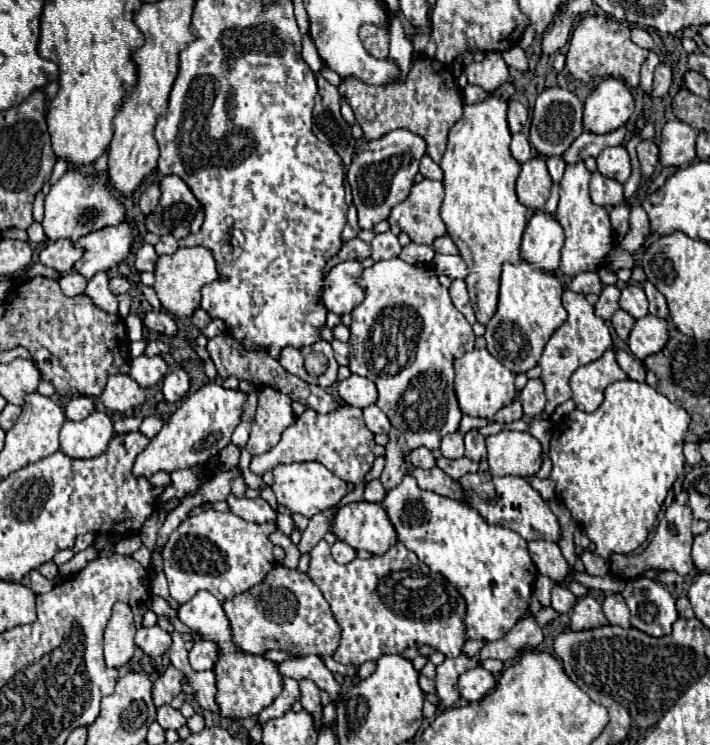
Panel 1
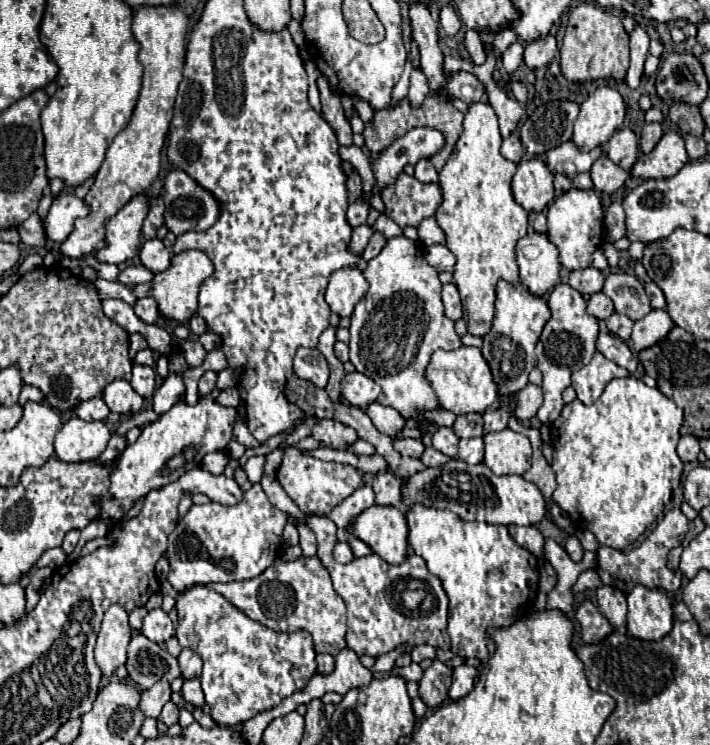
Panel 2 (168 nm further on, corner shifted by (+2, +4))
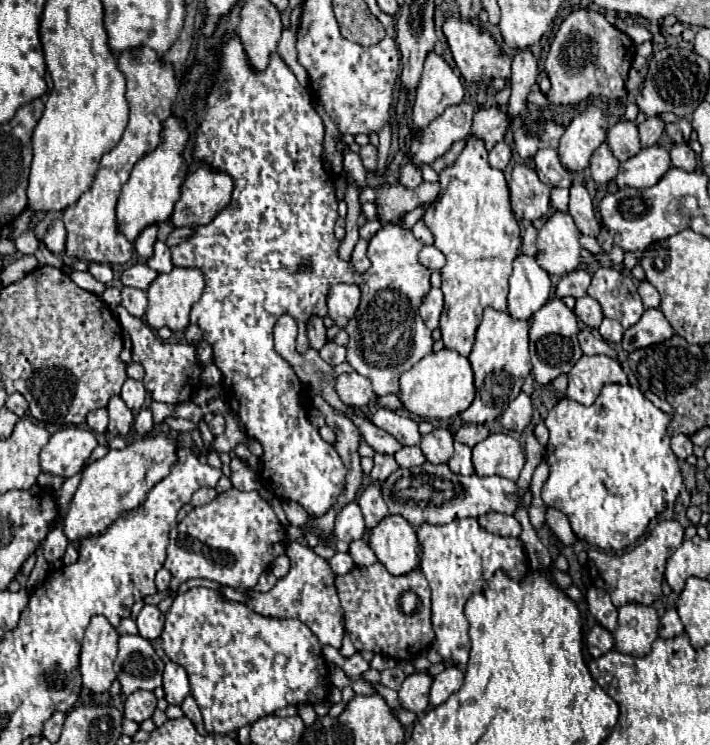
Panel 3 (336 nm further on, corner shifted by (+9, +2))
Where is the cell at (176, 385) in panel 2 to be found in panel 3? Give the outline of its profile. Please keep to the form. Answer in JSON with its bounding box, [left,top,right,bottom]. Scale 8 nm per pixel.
[134,409,154,435]

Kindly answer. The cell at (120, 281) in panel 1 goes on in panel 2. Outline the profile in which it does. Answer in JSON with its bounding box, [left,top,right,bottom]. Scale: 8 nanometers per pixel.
[117,265,153,287]

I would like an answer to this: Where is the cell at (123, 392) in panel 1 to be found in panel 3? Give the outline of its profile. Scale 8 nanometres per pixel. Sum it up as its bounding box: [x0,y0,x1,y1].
[108,397,134,437]

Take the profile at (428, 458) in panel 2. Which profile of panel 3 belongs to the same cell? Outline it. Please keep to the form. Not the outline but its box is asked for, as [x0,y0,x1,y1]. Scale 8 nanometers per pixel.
[394,447,426,467]

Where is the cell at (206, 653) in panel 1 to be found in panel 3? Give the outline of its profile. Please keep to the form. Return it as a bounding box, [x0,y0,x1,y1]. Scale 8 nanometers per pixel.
[162,663,190,705]

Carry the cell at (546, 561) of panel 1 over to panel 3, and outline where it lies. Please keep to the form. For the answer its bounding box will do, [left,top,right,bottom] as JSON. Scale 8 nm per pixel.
[478,513,520,537]

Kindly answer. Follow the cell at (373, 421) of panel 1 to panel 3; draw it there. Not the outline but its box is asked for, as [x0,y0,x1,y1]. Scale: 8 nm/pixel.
[372,407,420,445]

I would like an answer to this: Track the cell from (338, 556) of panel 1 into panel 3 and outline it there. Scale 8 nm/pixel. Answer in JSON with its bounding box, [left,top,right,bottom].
[328,553,354,575]

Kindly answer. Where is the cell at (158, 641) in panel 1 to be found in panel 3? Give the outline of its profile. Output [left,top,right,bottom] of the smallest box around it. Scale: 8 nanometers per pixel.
[136,605,164,639]

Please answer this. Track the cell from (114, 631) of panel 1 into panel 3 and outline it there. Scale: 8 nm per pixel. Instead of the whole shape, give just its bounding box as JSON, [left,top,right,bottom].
[80,617,118,693]

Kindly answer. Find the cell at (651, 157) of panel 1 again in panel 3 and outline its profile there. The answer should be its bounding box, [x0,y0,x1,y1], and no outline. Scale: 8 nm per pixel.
[638,117,666,147]

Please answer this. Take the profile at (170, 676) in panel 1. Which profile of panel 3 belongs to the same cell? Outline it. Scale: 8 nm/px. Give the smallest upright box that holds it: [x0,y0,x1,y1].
[124,691,156,723]

